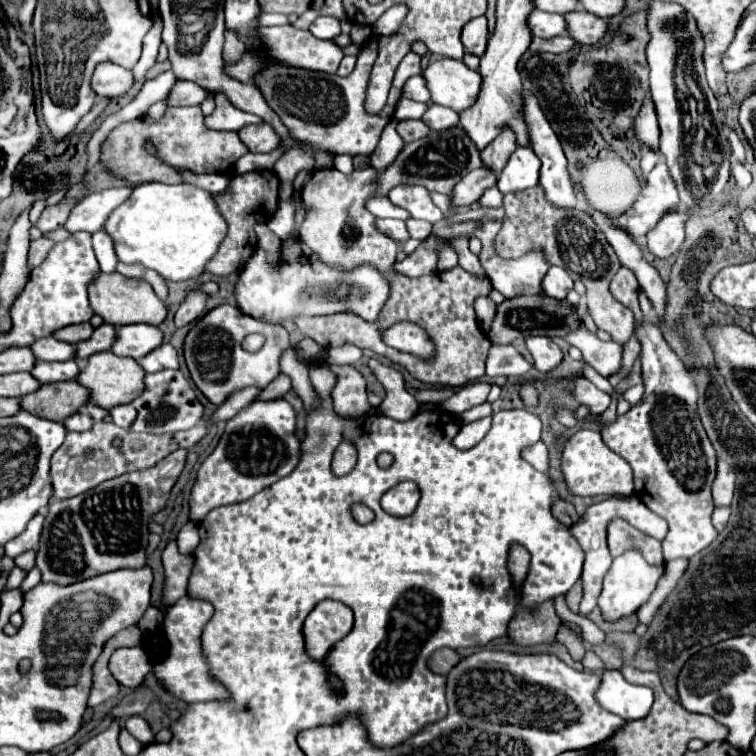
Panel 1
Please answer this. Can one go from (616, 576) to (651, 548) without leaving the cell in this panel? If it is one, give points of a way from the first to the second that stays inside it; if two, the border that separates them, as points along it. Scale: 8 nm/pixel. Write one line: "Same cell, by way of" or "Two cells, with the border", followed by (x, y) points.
Two cells, with the border (613, 557), (621, 556), (622, 554), (624, 554), (624, 552), (627, 551), (638, 551), (645, 556), (645, 559), (650, 564), (658, 565), (665, 563)

